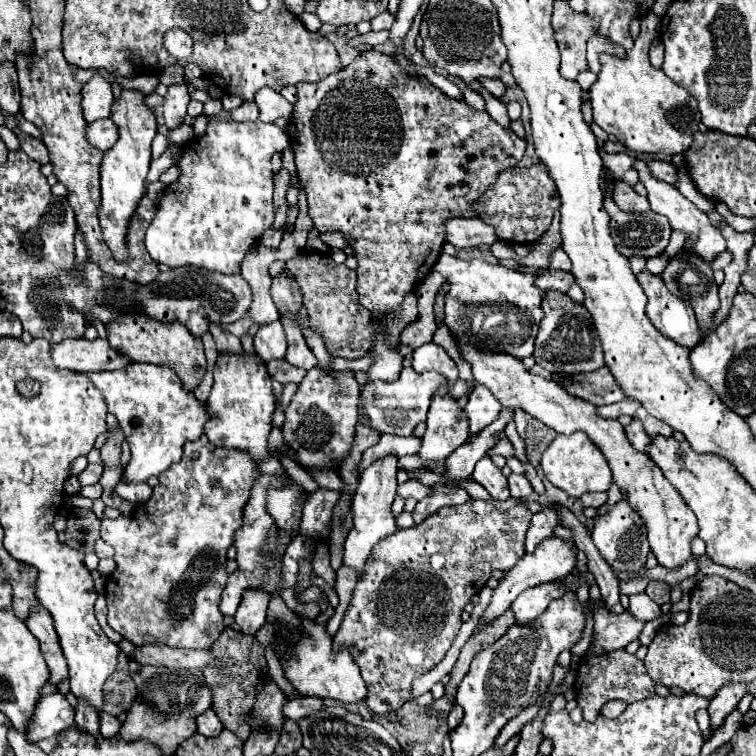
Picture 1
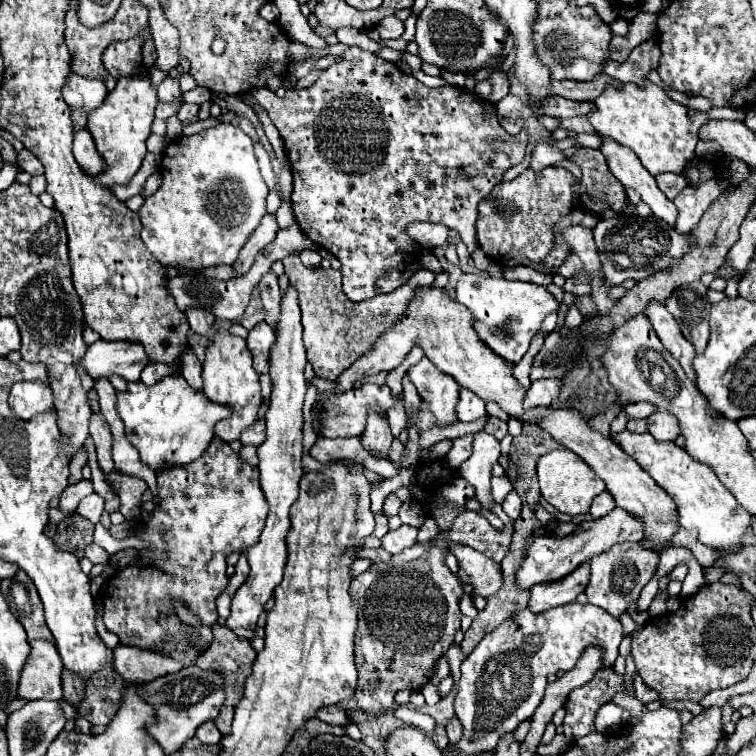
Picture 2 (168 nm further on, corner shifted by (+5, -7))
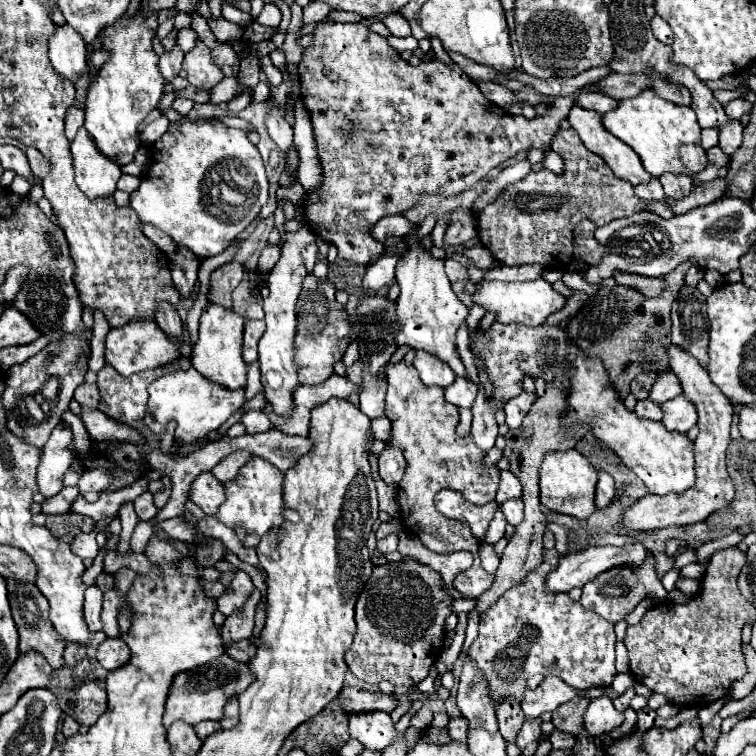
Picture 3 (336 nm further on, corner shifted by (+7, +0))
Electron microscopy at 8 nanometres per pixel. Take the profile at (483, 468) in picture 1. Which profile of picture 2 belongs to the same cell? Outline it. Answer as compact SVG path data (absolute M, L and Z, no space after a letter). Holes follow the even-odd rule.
M506 475L504 477L492 477L492 497L496 503L502 503L512 489L514 487Z

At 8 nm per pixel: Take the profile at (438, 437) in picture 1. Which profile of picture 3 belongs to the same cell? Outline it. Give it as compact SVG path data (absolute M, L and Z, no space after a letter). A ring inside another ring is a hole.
M418 350L416 352L416 358L414 358L414 368L418 370L420 374L420 380L426 384L426 386L438 386L438 388L448 388L452 382L454 382L454 372L448 368L446 362L442 360L436 360L436 356L424 352L424 350Z

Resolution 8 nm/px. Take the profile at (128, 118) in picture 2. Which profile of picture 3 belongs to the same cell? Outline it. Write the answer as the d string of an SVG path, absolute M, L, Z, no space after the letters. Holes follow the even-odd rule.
M140 10L132 20L122 16L118 24L104 28L102 46L108 48L112 56L102 64L98 80L88 88L84 128L94 138L98 150L104 156L122 164L134 160L134 154L140 148L138 126L156 108L164 94L164 78L158 70L158 56L152 50L152 36L156 34L156 28L156 14L142 18Z

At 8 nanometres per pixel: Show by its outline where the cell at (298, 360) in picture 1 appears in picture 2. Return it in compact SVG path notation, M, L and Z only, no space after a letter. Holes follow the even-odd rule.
M268 271L260 279L258 289L260 289L260 299L262 299L262 305L264 305L264 311L266 311L266 323L270 323L270 327L276 329L276 323L278 323L278 317L280 317L278 277L272 271Z

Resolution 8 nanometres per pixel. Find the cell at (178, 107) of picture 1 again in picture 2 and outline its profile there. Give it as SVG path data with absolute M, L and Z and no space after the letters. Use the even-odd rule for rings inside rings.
M170 75L158 85L158 99L164 101L164 103L170 103L174 99L178 99L182 93L180 93L180 87L178 87L178 79L172 79Z

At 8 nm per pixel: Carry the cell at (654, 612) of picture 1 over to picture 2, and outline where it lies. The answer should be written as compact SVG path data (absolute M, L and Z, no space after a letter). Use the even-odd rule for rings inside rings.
M566 603L542 613L532 613L528 607L520 609L490 631L462 661L454 709L464 727L464 735L454 747L466 755L492 751L500 735L514 731L524 719L534 715L550 673L570 671L588 647L600 647L602 667L612 667L622 637L620 621L590 603Z

